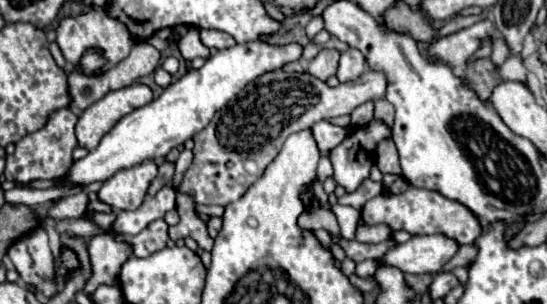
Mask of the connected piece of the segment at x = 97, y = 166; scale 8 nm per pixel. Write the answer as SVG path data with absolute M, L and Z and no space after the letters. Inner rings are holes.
M250 41L244 45L234 45L228 49L216 51L200 69L192 69L182 75L176 83L168 85L164 93L152 103L134 109L124 115L100 141L100 145L72 165L68 177L62 183L78 183L88 187L94 181L106 181L116 171L138 165L146 159L166 157L170 149L182 145L186 139L192 139L202 131L216 111L220 111L228 101L232 101L250 81L256 77L282 69L286 63L298 61L302 57L302 45L270 45L266 41Z

